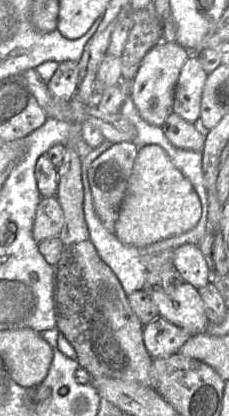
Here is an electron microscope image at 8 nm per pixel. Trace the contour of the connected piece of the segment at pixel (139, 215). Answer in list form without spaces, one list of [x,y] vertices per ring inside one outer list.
[[[157,145],[139,147],[115,225],[114,232],[119,241],[143,248],[191,230],[200,217],[197,193],[166,152]]]

